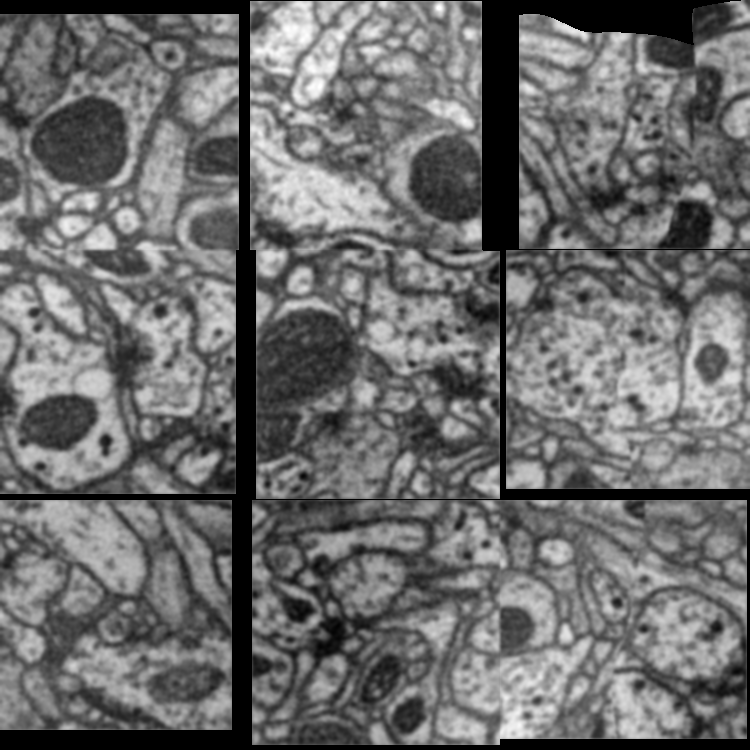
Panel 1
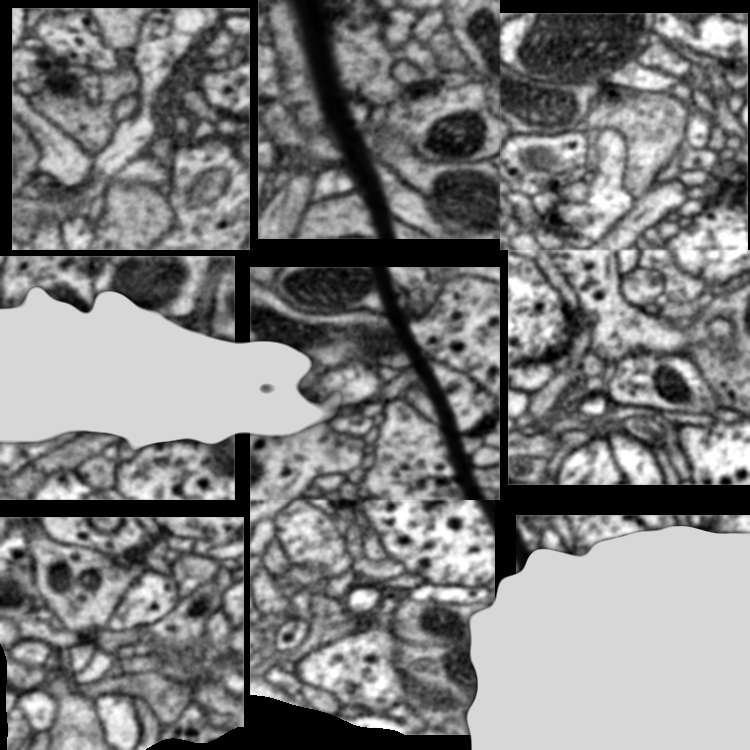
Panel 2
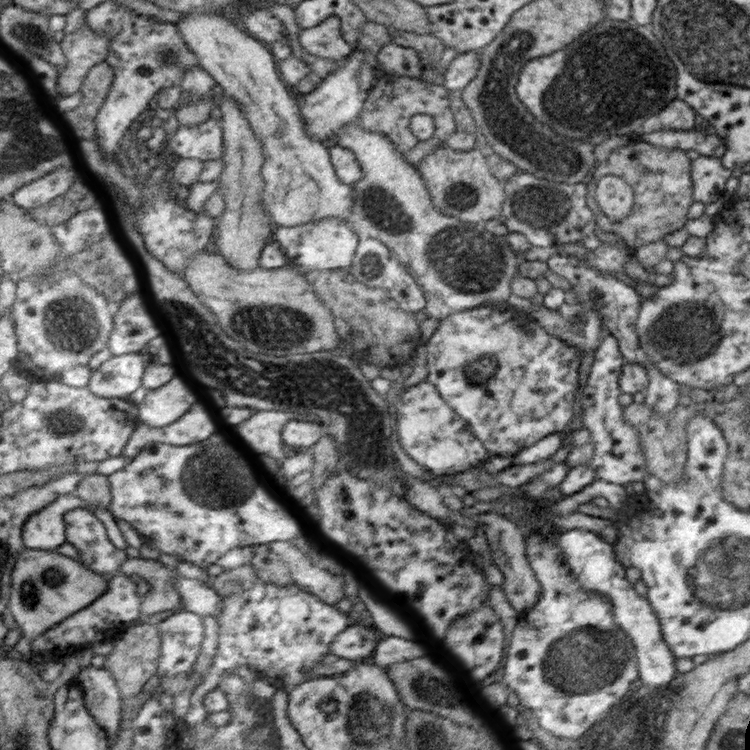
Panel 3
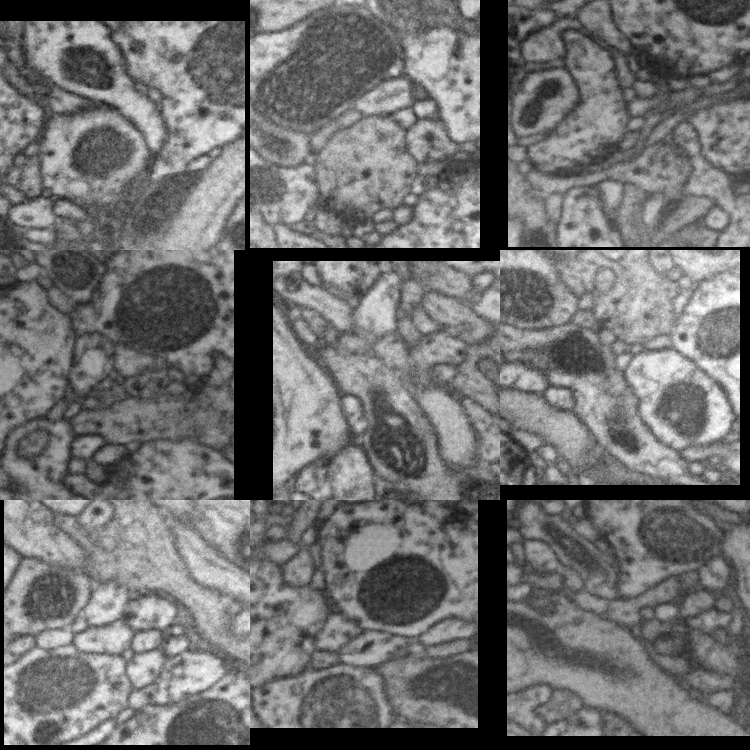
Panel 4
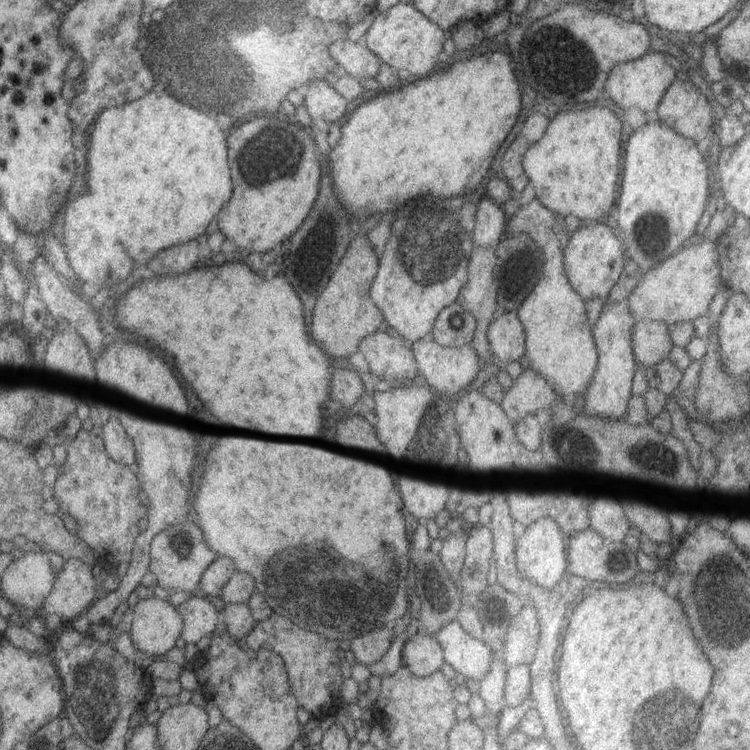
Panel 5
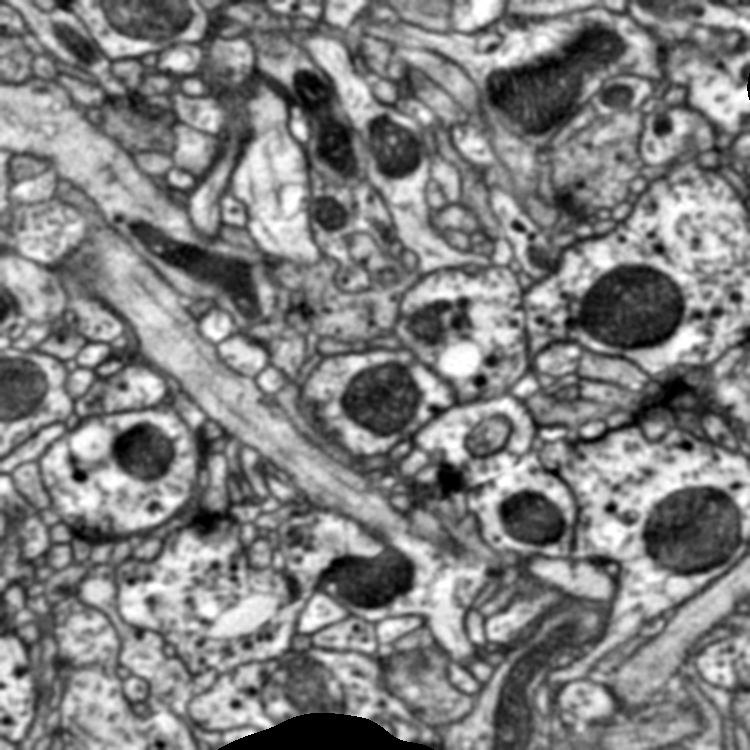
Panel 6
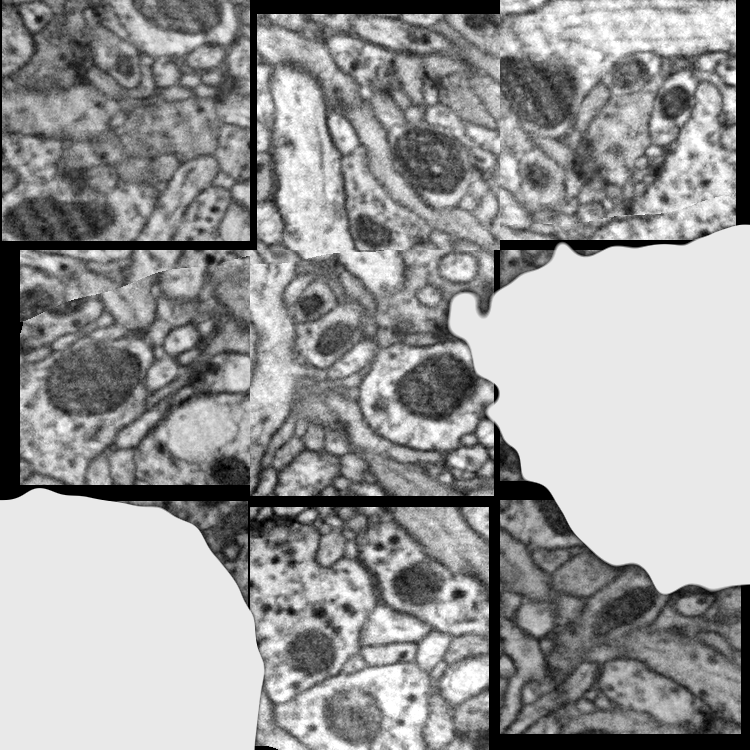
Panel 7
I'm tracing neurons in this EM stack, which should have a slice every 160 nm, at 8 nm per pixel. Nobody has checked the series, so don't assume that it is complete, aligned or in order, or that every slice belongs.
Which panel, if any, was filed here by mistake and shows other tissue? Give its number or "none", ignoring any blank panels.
5

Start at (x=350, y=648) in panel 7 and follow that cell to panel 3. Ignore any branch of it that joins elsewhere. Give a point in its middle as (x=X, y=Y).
(x=284, y=630)

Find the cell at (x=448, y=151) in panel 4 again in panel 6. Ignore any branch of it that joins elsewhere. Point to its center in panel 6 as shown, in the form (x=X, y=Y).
(x=667, y=131)

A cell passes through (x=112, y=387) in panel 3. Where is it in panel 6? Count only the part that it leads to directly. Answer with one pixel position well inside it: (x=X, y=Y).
(x=65, y=344)

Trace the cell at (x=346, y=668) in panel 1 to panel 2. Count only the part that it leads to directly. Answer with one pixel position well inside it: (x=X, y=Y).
(x=154, y=596)

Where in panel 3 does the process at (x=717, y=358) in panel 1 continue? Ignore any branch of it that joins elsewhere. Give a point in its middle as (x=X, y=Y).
(x=473, y=650)

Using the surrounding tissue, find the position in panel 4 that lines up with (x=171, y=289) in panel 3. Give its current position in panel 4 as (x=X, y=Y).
(x=190, y=520)

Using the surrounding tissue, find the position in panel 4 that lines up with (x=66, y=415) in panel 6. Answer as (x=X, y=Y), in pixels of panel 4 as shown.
(x=127, y=705)

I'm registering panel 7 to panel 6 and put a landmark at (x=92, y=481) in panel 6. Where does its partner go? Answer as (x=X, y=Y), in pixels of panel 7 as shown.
(x=188, y=464)

